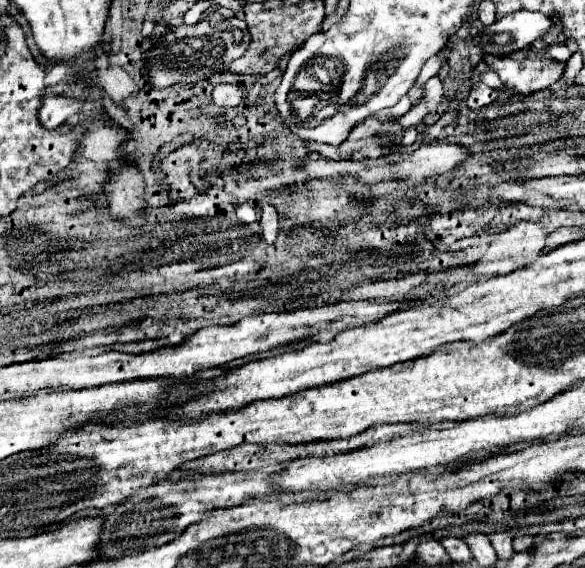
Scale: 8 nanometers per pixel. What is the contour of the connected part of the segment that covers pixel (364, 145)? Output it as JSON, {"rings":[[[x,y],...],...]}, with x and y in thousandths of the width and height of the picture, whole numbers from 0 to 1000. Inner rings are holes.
{"rings":[[[632,202],[598,231],[598,241],[585,255],[571,259],[571,255],[526,252],[526,262],[544,266],[557,280],[626,283],[663,273],[670,259],[684,255],[687,238],[691,224],[684,224],[677,210],[653,217],[646,202]]]}

